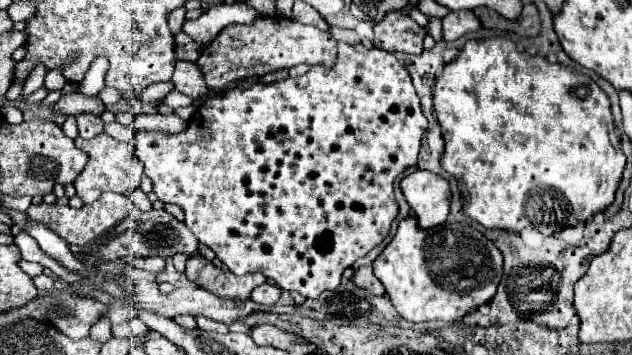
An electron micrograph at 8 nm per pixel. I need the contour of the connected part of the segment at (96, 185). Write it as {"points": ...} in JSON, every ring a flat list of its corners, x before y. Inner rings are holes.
{"points":[[102,132,100,136,96,136,92,140,84,140,78,136,78,138,74,138,74,144,88,154,88,164,84,166,84,170,74,180,76,194,80,196,80,200,84,204,96,202,100,198,100,194,108,192,108,190,118,192,118,194,130,194,132,190,136,190,140,186,140,180,144,176,144,166,138,158,136,144,118,142,112,136,108,136,106,132]]}

